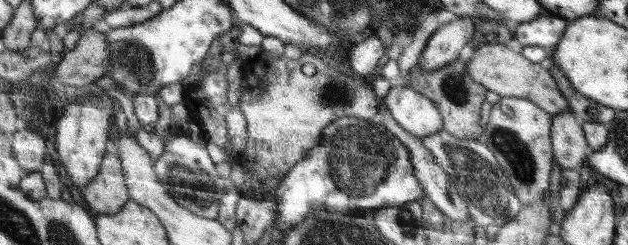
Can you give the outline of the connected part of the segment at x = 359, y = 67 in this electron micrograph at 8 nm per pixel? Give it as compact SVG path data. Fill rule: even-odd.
M377 35L370 38L362 37L354 42L347 66L352 73L366 76L375 70L385 52L384 44Z

